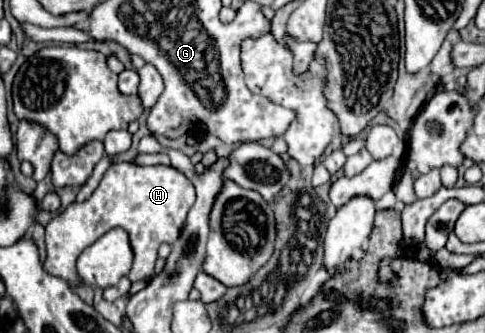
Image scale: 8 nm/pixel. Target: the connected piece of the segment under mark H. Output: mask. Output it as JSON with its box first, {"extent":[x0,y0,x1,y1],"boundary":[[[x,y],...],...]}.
{"extent":[45,163,195,283],"boundary":[[[115,163],[107,169],[101,183],[93,195],[81,203],[71,203],[65,211],[55,215],[45,227],[47,261],[45,271],[69,281],[77,281],[75,261],[81,251],[95,243],[107,231],[121,227],[129,235],[133,249],[131,283],[153,277],[153,267],[157,261],[157,249],[161,243],[173,243],[183,229],[187,211],[195,201],[193,183],[171,165],[139,167],[131,163]]]}

